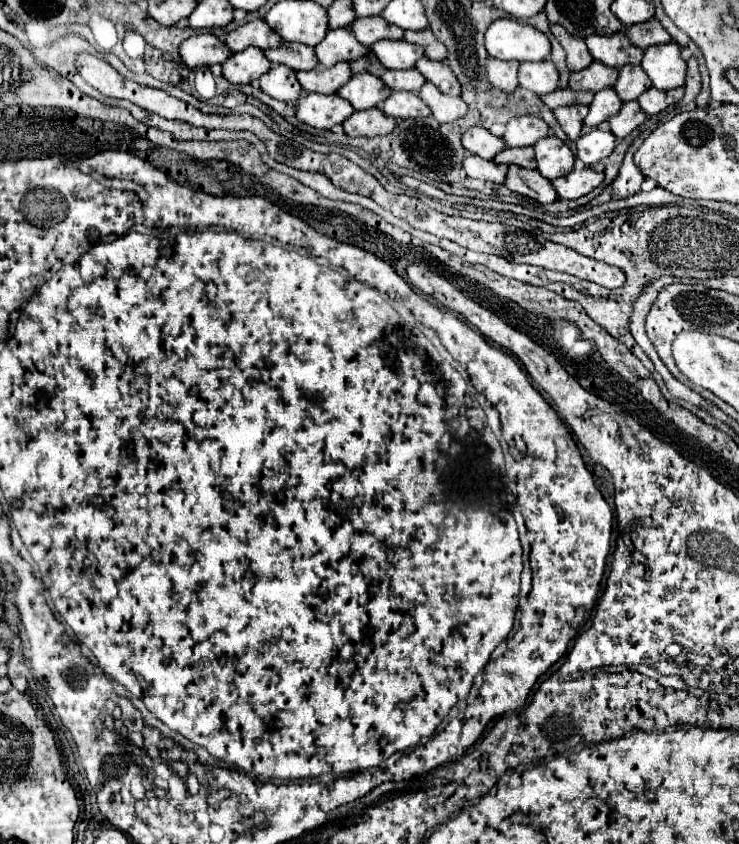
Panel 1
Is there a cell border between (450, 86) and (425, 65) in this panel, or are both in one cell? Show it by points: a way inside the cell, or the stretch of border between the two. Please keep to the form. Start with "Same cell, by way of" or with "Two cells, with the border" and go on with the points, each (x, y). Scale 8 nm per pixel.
Same cell, by way of (441, 75)

